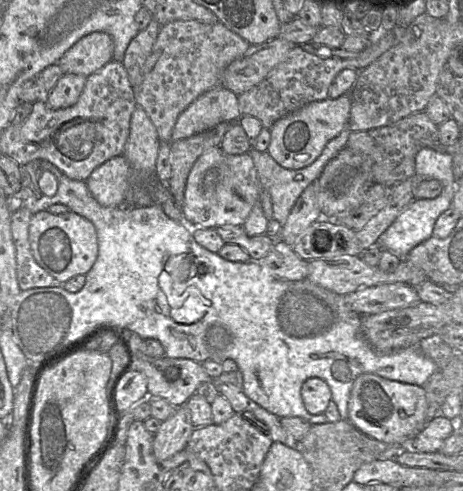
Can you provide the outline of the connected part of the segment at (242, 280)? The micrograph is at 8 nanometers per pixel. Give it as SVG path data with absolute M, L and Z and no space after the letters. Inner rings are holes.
M40 159L33 160L25 165L21 165L21 189L12 197L8 198L10 198L10 203L13 203L15 207L24 207L32 214L46 211L51 205L54 204L66 205L70 211L75 212L76 214L91 221L97 234L98 256L92 268L85 275L86 282L80 291L71 293L65 290L62 285L56 285L53 287L33 288L21 291L16 297L16 302L9 314L9 328L12 329L14 342L21 349L24 356L30 361L33 367L36 367L36 365L38 365L39 362L41 362L49 354L84 335L96 326L104 323L111 324L119 329L131 330L132 332L137 333L142 339L153 338L158 340L164 348L164 355L169 358L186 358L199 363L203 363L208 359L212 359L219 363L222 363L225 359L232 359L237 363L238 370L242 372L244 379L242 389L248 398L256 402L270 413L275 414L279 418L300 417L306 419L311 424L324 424L329 422L324 413L319 415L310 414L303 404L303 400L301 398L301 387L304 381L311 377L321 378L329 385L332 392L332 400L335 401L341 420L343 420L345 411L341 401L342 398L345 398L345 382L347 379L350 379L350 371L352 373L352 380L354 380L355 375L359 377L364 373L372 373L389 380L423 386L431 377L431 375L438 369L436 363L421 351L419 345L410 346L392 354L377 353L366 341L362 334L361 315L350 309L350 307L344 301L343 295L316 285L307 278L298 281L277 278L272 274L271 270L267 266L262 266L257 261L228 261L222 258L218 253L210 252L204 247L200 246L188 230L187 224L178 223L170 219L164 213L162 207L157 203L147 207L103 207L93 198L85 181L70 179L52 163L47 160ZM213 325L224 326L232 335L232 342L224 350L213 350L206 342L206 332Z

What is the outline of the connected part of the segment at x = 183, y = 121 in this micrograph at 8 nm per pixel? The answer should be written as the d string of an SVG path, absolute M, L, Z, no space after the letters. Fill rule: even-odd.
M218 85L197 97L179 116L171 141L186 139L222 122L238 122L238 95Z

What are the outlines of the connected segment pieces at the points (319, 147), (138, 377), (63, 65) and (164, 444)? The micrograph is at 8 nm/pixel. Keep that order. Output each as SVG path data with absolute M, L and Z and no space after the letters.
M350 93L307 104L272 125L267 152L283 168L296 170L309 166L320 156L326 144L348 126L350 109Z
M137 369L129 370L116 386L115 404L118 411L123 414L145 398L148 398L146 376Z
M92 32L78 40L56 63L64 74L84 77L113 60L114 43L104 32Z
M178 407L171 417L161 423L154 434L154 456L158 460L166 460L185 449L194 429L187 407Z

